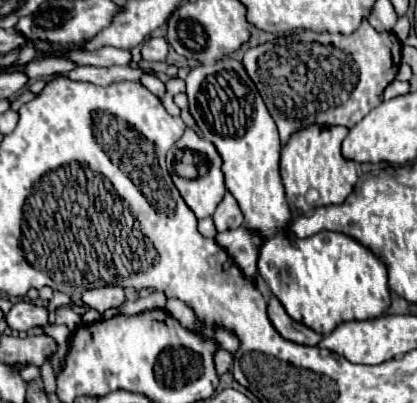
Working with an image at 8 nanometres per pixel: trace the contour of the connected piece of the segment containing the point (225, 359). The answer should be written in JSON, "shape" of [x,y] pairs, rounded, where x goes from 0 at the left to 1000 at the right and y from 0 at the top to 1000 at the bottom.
{"shape":[[[520,866],[520,876],[511,881],[511,896],[516,896],[516,921],[520,931],[535,931],[549,921],[554,901],[559,901],[559,881],[544,876],[540,866]]]}

